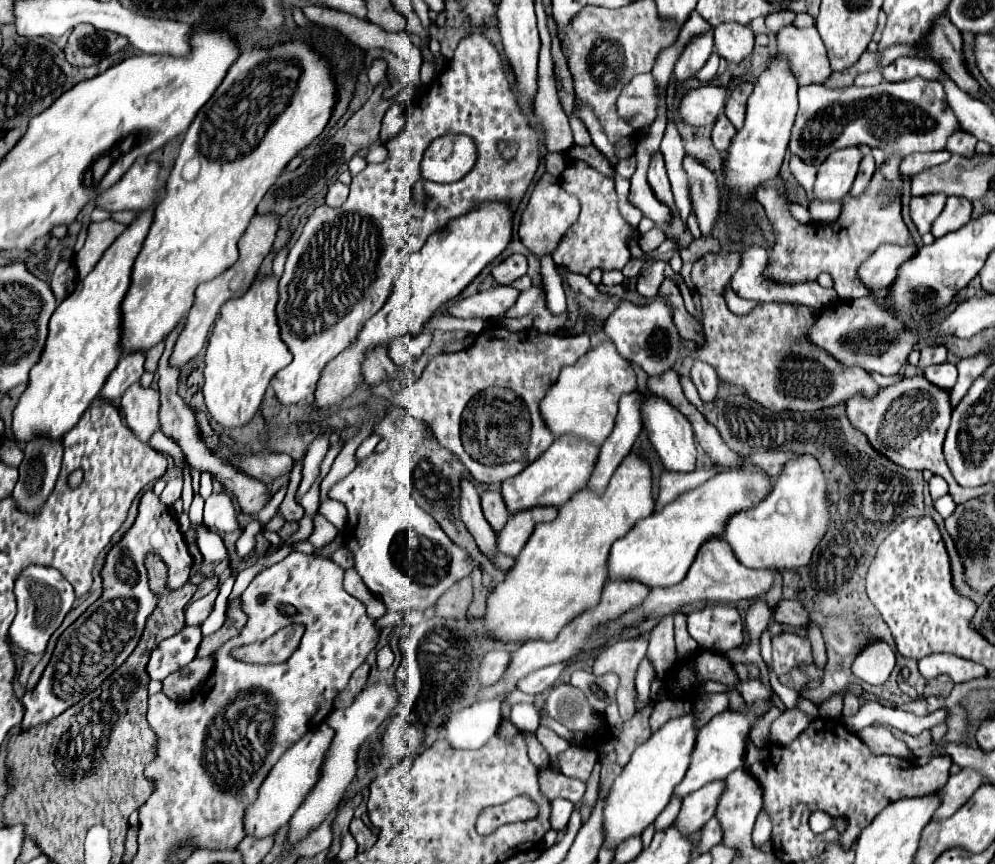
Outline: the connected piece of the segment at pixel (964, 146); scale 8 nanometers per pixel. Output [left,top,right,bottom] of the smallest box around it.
[947,129,977,157]

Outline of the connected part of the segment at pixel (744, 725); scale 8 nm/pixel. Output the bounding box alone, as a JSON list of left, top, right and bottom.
[675,703,767,799]

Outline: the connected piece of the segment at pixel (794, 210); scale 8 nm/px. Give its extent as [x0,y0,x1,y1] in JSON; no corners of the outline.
[788,203,812,225]

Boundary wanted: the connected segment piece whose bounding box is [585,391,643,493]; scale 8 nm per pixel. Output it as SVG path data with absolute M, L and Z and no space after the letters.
M639 393L623 395L619 401L619 413L615 427L607 441L601 445L595 469L587 481L587 489L595 493L603 493L611 475L619 467L619 463L629 455L639 431L641 431L641 411L639 411Z

